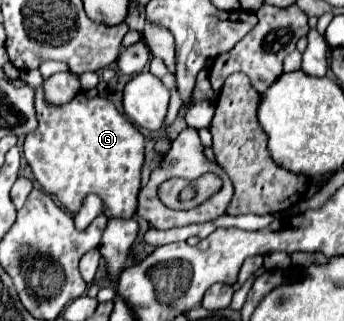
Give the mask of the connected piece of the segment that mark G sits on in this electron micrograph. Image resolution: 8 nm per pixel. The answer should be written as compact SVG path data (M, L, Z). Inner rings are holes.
M40 86L34 88L38 128L24 140L24 156L44 192L54 194L72 214L80 210L88 194L98 194L104 202L102 214L108 218L132 218L138 206L138 192L144 166L144 136L122 116L116 106L102 96L88 98L84 92L62 106L44 102Z

